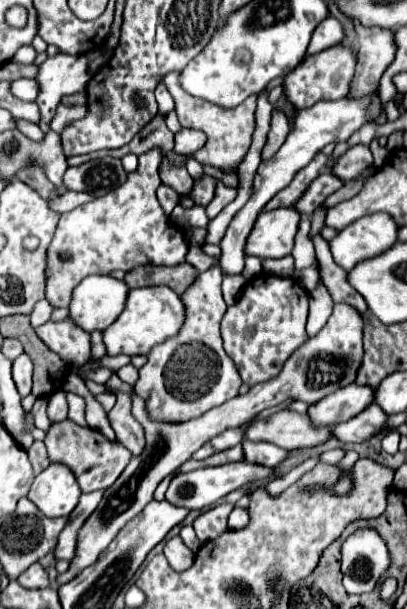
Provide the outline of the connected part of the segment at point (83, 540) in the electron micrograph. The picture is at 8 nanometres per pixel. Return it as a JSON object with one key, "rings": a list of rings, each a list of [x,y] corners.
{"rings":[[[334,304],[332,316],[328,318],[326,326],[316,336],[308,338],[292,354],[292,358],[290,358],[292,366],[284,366],[284,370],[274,378],[274,382],[264,382],[260,386],[252,386],[248,390],[248,394],[236,396],[236,398],[224,402],[222,406],[208,410],[204,416],[192,418],[188,422],[174,424],[174,422],[156,422],[156,420],[152,420],[148,416],[144,400],[138,398],[132,392],[132,416],[144,428],[146,446],[144,446],[142,454],[132,456],[132,460],[128,462],[128,466],[124,468],[120,478],[114,482],[114,486],[104,492],[104,498],[102,498],[98,510],[82,526],[82,530],[78,534],[76,558],[72,560],[68,572],[58,574],[58,578],[56,578],[58,584],[70,582],[80,570],[84,570],[86,566],[96,562],[100,552],[108,548],[108,544],[116,538],[116,534],[136,514],[140,514],[140,510],[144,510],[144,506],[152,500],[152,494],[154,494],[156,486],[168,474],[172,474],[180,464],[190,460],[190,456],[198,448],[202,448],[206,442],[210,442],[214,436],[222,434],[228,428],[244,426],[246,422],[254,420],[262,410],[274,408],[274,406],[278,406],[278,404],[282,404],[286,400],[302,400],[302,402],[312,404],[312,402],[318,402],[320,398],[332,394],[334,390],[352,384],[356,380],[358,368],[362,364],[362,356],[364,356],[364,350],[362,350],[362,328],[364,328],[364,320],[360,318],[360,314],[356,314],[356,310],[352,310],[352,306],[348,306],[348,304]]]}

